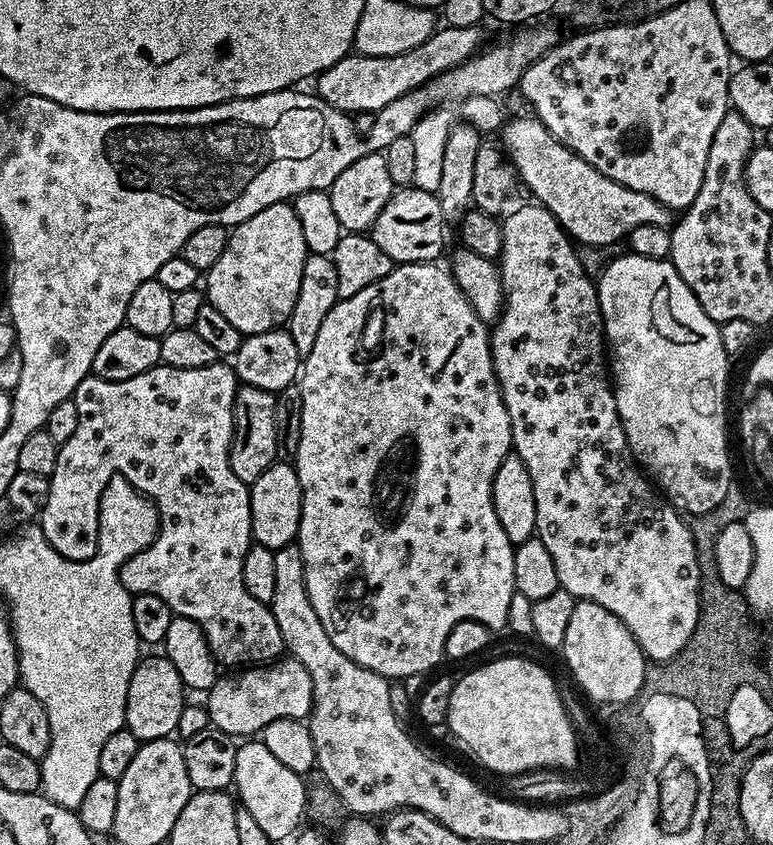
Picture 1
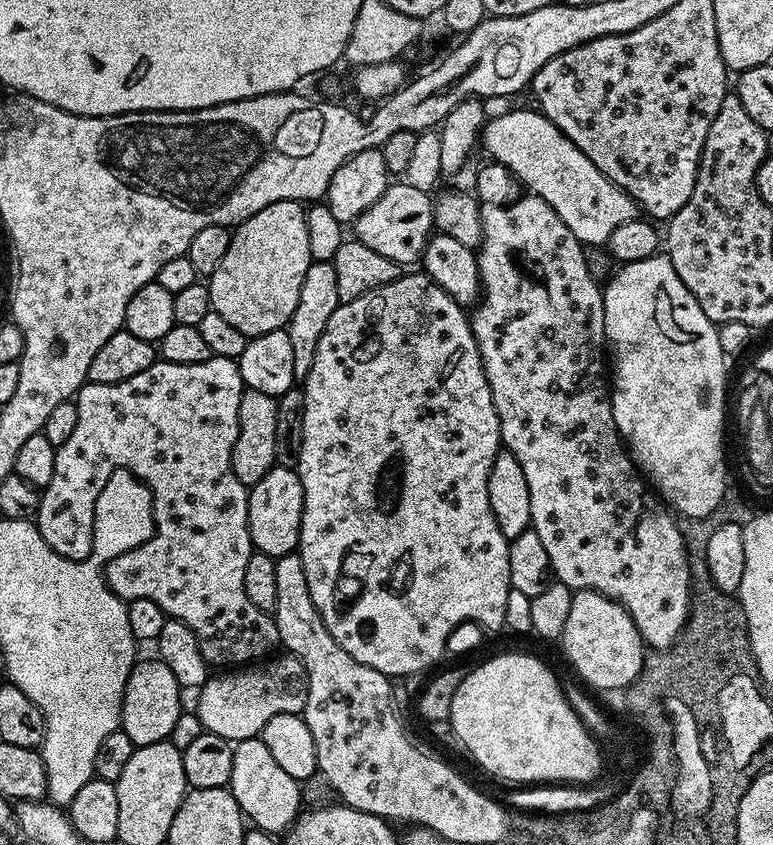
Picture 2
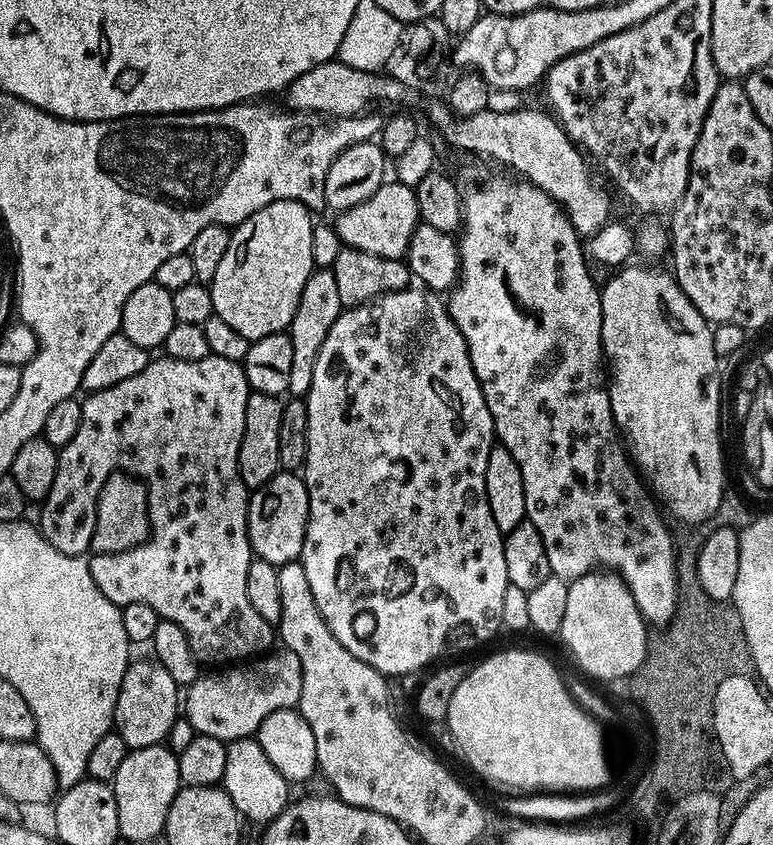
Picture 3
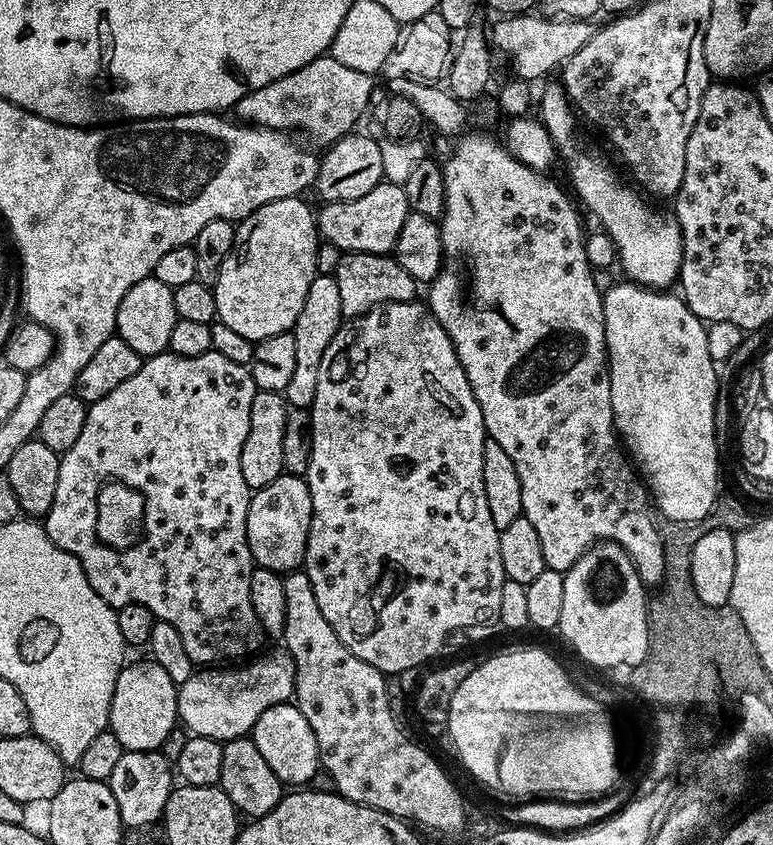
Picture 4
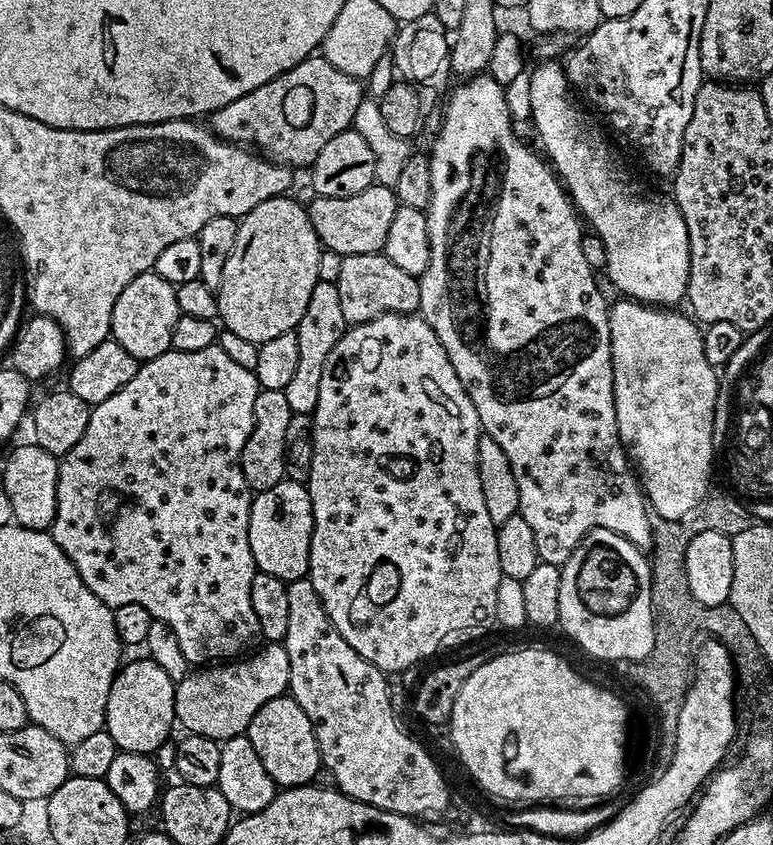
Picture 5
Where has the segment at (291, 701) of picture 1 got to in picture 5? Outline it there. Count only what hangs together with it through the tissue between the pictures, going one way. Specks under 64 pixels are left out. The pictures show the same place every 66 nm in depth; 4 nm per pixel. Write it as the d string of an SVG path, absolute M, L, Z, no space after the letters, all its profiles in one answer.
M268 642L263 646L243 658L189 671L188 677L176 684L176 719L188 727L185 729L191 735L223 742L247 733L254 714L266 702L288 692L290 658L283 643Z

